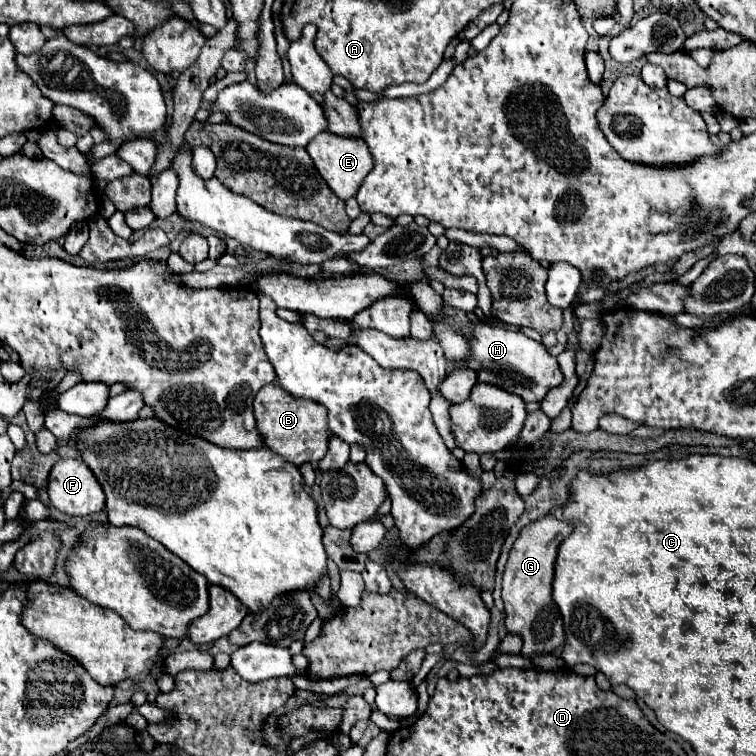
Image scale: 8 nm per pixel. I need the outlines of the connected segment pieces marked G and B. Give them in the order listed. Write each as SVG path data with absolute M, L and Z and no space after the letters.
M552 513L542 519L532 521L520 531L516 539L502 581L502 599L506 611L506 629L510 633L518 633L524 639L522 655L532 657L534 653L550 653L556 647L564 645L564 627L562 613L558 611L552 599L552 579L554 579L554 561L558 553L558 545L572 533L572 525L568 521L556 519Z
M270 383L256 393L254 415L266 447L294 465L302 465L306 461L316 465L326 455L330 429L326 423L326 407L322 407L322 403L314 403L312 399L294 399L294 395L286 395L278 383Z

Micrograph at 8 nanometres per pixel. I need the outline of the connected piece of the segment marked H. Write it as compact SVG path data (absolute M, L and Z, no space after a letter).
M472 323L470 333L470 359L462 367L476 371L480 383L492 383L504 387L510 393L520 395L526 403L542 401L546 393L562 383L562 371L542 343L532 341L520 331L492 327L488 323Z

